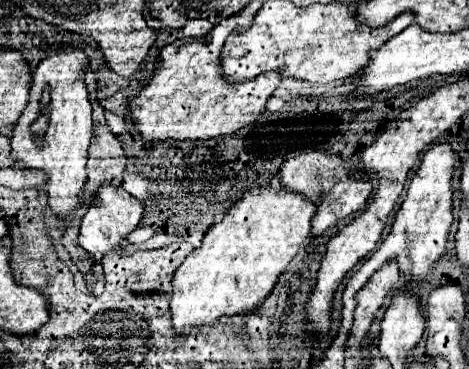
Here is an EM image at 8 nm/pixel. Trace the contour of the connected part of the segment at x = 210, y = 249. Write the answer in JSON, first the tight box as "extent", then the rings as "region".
{"extent":[170,187,316,331],"region":[[[252,187],[244,193],[236,205],[228,209],[224,219],[208,229],[202,239],[202,245],[194,249],[192,255],[184,259],[184,263],[174,273],[174,295],[170,301],[172,323],[176,331],[184,331],[192,325],[218,321],[220,315],[238,315],[252,311],[264,297],[272,291],[276,279],[282,275],[286,265],[298,253],[302,241],[310,235],[310,219],[316,213],[316,203],[306,199],[304,195],[280,187]]]}

